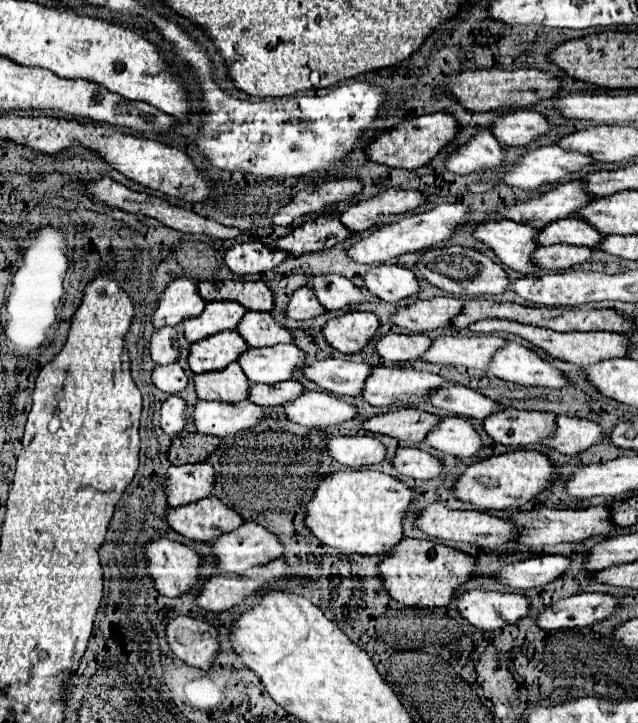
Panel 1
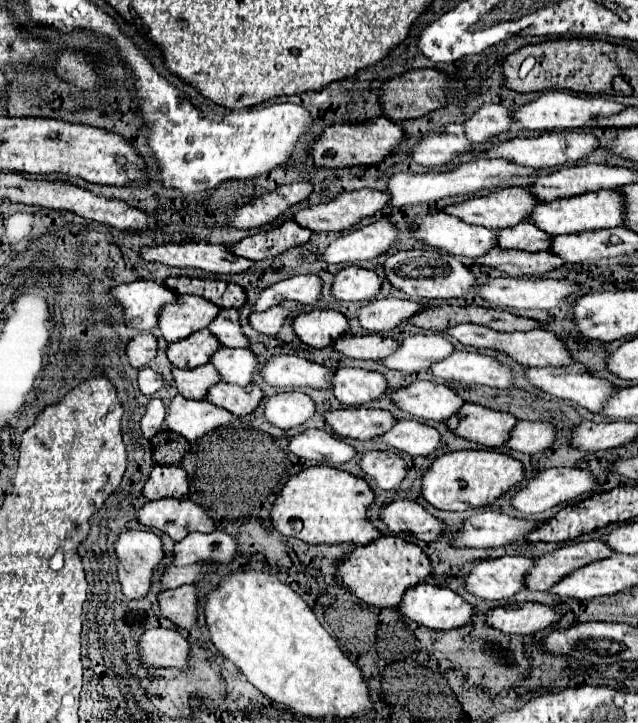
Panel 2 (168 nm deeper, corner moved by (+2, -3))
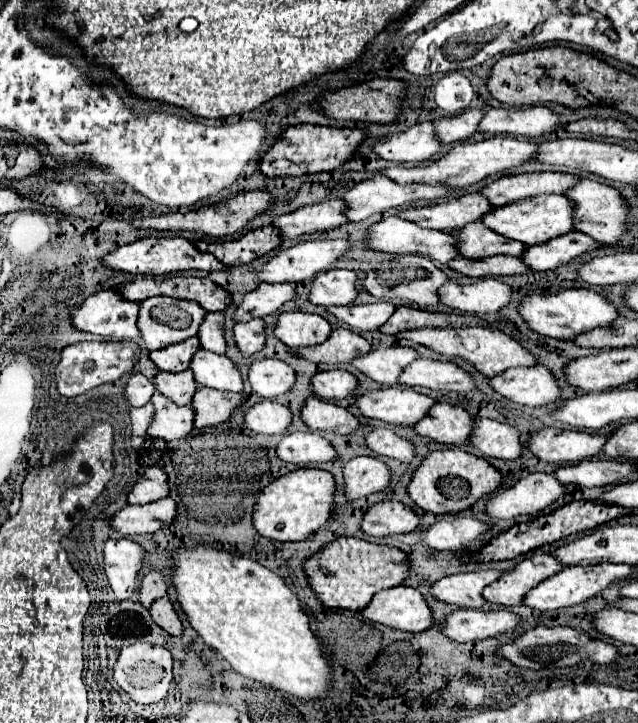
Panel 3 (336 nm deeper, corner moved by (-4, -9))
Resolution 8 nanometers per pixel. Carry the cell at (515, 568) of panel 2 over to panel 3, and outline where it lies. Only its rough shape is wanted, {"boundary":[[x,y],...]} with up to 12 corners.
{"boundary":[[497,570],[453,574],[431,584],[435,600],[483,608]]}

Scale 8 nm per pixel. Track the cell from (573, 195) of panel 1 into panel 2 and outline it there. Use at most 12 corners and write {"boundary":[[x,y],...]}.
{"boundary":[[505,188],[449,206],[469,224],[499,230],[525,222],[537,196]]}

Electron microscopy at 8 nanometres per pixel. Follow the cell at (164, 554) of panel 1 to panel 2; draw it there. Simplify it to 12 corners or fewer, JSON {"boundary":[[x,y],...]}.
{"boundary":[[121,532],[115,552],[127,598],[145,598],[165,560],[161,538]]}

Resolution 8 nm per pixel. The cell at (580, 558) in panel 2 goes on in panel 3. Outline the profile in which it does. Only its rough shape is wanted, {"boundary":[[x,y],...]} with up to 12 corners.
{"boundary":[[549,554],[525,558],[483,590],[491,604],[515,606],[559,572]]}

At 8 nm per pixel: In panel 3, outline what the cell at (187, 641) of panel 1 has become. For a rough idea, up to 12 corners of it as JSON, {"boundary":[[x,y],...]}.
{"boundary":[[137,642],[121,648],[113,680],[131,702],[167,696],[173,658]]}

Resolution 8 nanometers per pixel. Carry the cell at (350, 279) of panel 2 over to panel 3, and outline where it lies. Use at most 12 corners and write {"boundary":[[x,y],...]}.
{"boundary":[[351,270],[313,278],[309,302],[345,306],[357,298]]}

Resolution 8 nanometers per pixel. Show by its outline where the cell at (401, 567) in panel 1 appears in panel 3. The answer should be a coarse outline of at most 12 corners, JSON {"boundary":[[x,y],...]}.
{"boundary":[[339,536],[303,564],[323,608],[359,612],[407,556]]}

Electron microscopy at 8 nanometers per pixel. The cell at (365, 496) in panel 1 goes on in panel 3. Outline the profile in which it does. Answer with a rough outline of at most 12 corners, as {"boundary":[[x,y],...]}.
{"boundary":[[297,468],[259,492],[251,520],[297,542],[331,514],[335,480]]}

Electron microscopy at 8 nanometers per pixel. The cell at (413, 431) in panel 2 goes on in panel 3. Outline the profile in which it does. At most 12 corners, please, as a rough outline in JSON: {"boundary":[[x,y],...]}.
{"boundary":[[387,428],[365,434],[377,456],[411,462],[415,446]]}

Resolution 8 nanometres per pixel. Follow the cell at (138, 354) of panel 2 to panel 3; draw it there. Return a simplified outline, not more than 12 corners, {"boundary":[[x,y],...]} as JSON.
{"boundary":[[79,342],[61,352],[57,392],[79,396],[131,372],[133,342]]}

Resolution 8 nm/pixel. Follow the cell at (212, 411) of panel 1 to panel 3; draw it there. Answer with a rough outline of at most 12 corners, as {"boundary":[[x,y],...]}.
{"boundary":[[163,394],[151,398],[147,436],[181,440],[193,430],[193,408]]}

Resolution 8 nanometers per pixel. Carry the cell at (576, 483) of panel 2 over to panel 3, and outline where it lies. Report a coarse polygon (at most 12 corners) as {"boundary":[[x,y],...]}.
{"boundary":[[535,472],[485,504],[491,518],[533,518],[565,496],[553,476]]}

